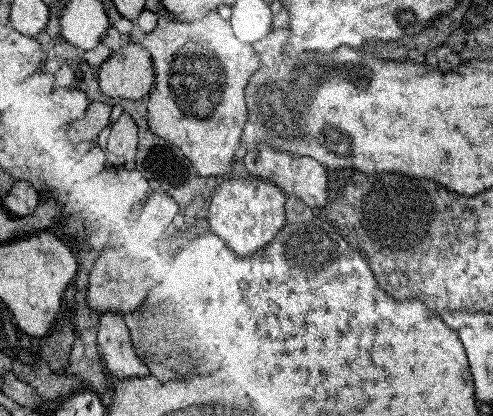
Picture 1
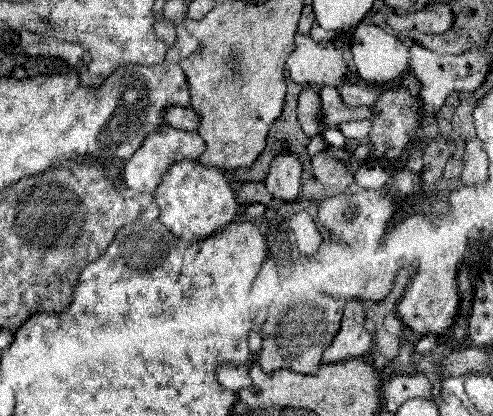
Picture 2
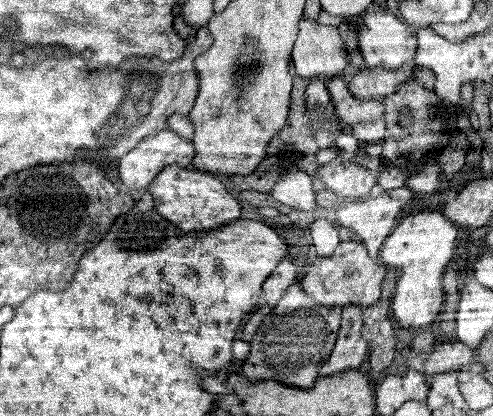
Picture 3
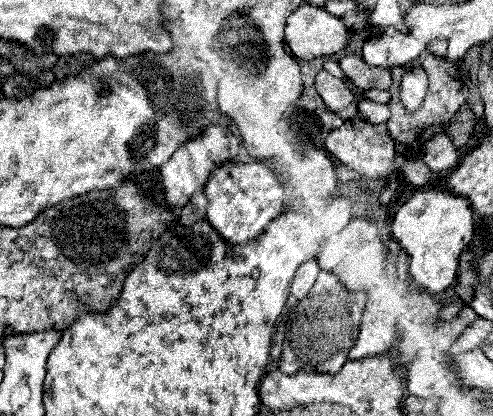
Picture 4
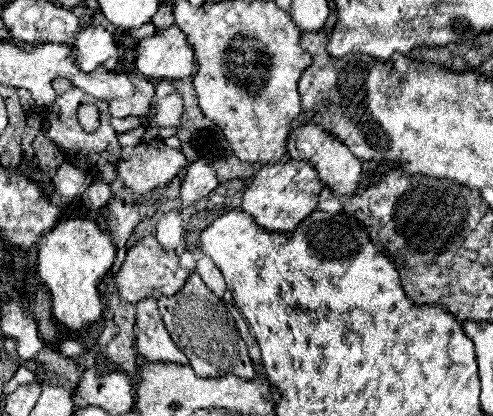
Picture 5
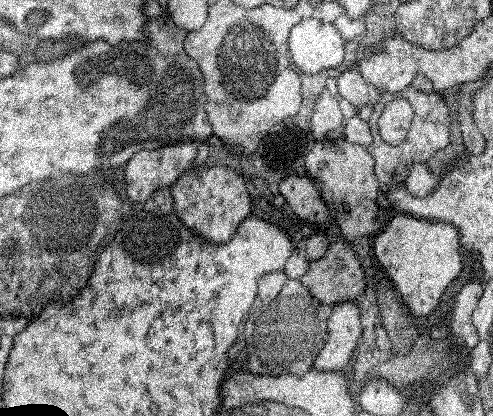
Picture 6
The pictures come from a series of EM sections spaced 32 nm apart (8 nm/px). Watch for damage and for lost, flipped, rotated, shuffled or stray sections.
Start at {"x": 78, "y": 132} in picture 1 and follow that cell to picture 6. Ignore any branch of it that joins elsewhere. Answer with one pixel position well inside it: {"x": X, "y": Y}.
{"x": 352, "y": 86}

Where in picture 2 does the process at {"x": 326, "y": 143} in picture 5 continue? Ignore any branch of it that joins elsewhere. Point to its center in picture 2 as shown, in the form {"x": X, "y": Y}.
{"x": 144, "y": 171}

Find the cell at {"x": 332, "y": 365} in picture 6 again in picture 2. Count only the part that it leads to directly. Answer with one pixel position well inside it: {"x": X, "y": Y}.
{"x": 353, "y": 341}

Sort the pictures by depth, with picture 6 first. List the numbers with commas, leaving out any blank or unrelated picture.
6, 1, 4, 5, 3, 2

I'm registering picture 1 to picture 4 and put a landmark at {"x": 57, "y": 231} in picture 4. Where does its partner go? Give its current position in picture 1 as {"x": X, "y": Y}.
{"x": 428, "y": 207}

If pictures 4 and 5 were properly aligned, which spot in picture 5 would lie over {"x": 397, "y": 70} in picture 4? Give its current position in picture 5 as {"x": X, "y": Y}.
{"x": 102, "y": 101}

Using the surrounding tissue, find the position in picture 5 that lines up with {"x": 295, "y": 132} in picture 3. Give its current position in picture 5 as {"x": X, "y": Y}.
{"x": 195, "y": 121}

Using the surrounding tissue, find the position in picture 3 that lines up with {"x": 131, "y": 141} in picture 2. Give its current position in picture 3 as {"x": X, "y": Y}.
{"x": 128, "y": 141}

